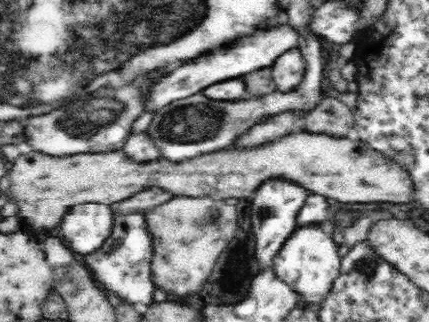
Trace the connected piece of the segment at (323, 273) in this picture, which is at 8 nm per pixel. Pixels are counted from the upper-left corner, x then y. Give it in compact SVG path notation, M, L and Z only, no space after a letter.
M316 224L316 226L296 228L292 232L292 236L284 239L283 245L271 259L271 267L276 276L300 293L300 302L306 306L314 306L324 300L326 294L330 292L333 282L338 278L342 257L338 254L338 245L328 228Z

